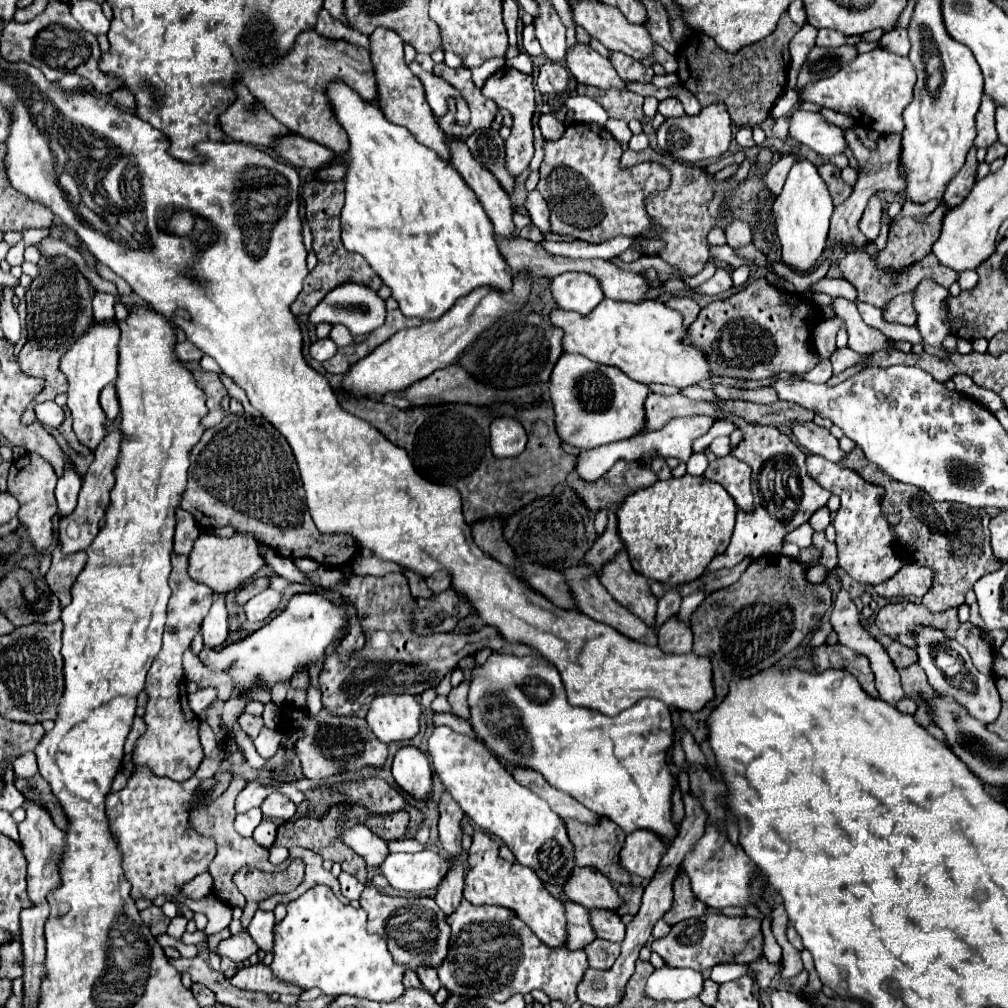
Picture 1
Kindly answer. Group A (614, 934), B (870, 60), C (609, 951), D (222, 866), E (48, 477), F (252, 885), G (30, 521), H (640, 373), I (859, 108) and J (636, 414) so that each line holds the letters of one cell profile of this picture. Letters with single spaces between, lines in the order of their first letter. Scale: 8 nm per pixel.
A
B I
C
D
E G
F
H
J

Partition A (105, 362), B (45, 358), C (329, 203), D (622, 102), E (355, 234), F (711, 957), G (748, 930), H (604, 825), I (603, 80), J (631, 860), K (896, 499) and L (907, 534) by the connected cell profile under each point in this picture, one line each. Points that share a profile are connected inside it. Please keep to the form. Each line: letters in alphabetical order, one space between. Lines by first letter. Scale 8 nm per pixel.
A
B
C
D
E
F G
H
I
J
K L

